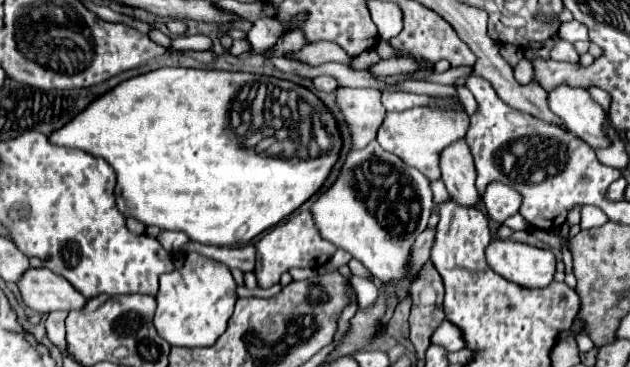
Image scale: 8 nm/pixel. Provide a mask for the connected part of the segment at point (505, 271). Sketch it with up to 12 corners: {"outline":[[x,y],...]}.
{"outline":[[511,239],[485,249],[495,273],[523,287],[545,287],[555,255]]}

